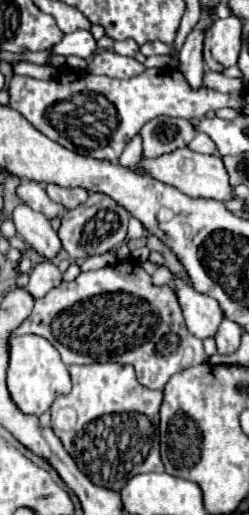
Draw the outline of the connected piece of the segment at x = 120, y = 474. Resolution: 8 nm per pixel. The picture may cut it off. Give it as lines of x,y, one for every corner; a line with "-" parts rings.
95,363
95,365
69,365
73,379
73,389
69,395
57,397
51,405
51,429
61,439
67,453
75,459
77,467
89,475
95,485
107,487
111,491
121,491
121,487
139,473
163,471
159,457
159,405
163,401
163,391
151,391
143,387
131,365
119,363

